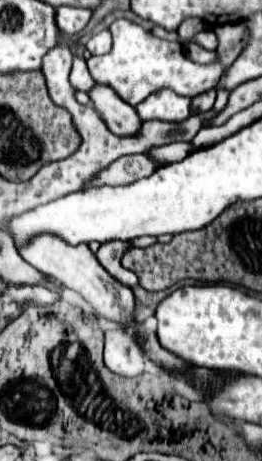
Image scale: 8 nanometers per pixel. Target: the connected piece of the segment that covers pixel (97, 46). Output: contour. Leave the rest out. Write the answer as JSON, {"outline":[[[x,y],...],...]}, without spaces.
{"outline":[[[105,29],[105,31],[99,31],[97,35],[93,35],[87,43],[87,51],[91,55],[105,55],[111,51],[111,33]]]}

